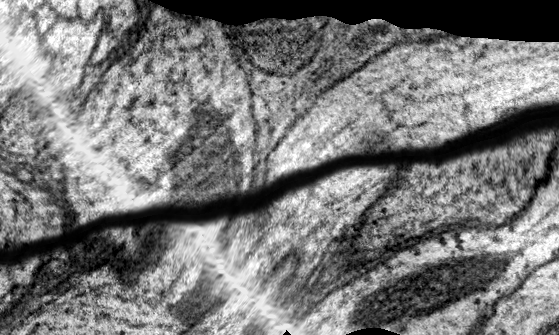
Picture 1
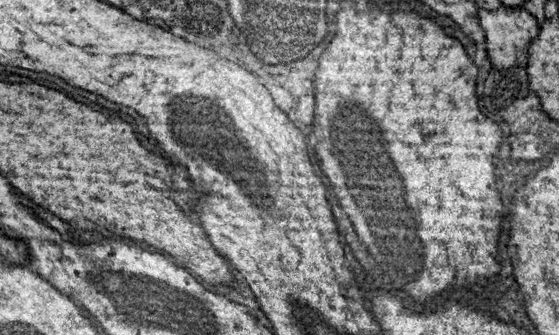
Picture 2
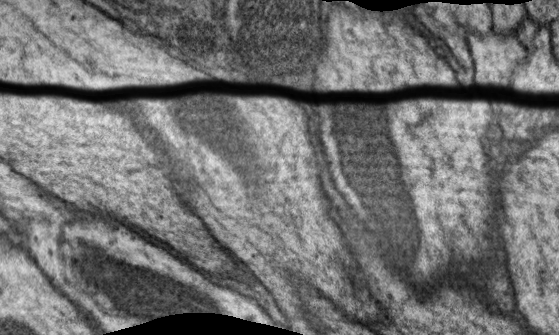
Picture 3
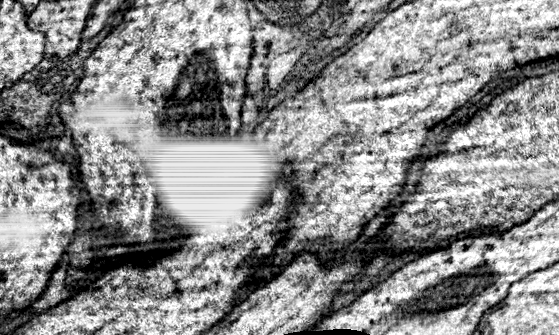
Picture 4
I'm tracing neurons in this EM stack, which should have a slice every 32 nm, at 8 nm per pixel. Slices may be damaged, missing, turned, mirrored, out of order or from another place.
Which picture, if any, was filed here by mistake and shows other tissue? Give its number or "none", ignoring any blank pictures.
none

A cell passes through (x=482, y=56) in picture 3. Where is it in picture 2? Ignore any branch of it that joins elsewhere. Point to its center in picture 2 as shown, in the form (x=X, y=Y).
(x=509, y=31)

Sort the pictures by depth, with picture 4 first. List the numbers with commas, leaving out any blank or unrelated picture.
4, 1, 3, 2

